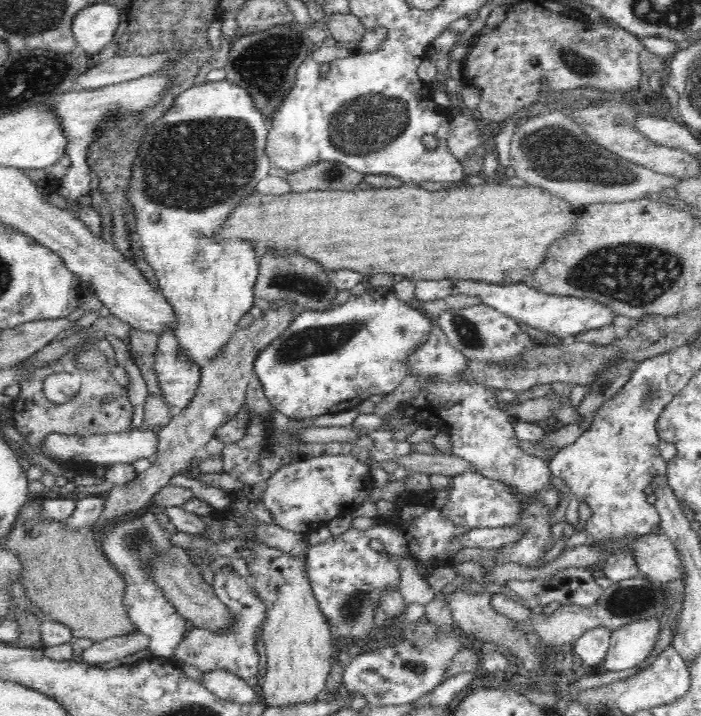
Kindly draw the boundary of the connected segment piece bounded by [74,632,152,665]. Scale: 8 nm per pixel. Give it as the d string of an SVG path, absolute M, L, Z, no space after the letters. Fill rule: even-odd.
M141 632L126 633L125 635L113 636L96 641L86 649L80 658L74 658L86 664L97 665L121 660L138 652L146 654L151 646L152 639Z

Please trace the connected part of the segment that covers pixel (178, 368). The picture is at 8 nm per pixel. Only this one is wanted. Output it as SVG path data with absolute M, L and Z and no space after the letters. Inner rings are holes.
M164 332L159 335L154 370L168 405L182 410L192 400L201 379L201 365L180 349L176 334Z

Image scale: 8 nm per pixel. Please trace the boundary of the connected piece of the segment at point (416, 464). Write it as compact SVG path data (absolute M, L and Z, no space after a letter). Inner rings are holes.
M412 454L396 461L399 466L410 470L410 473L445 474L451 478L466 472L476 472L476 465L466 459L442 454Z

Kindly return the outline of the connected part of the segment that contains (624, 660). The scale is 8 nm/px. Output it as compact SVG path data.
M660 617L634 619L615 628L605 662L608 672L636 668L648 658L660 638Z

